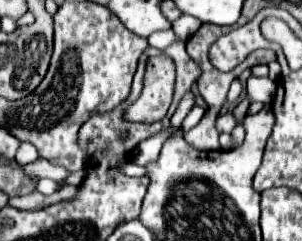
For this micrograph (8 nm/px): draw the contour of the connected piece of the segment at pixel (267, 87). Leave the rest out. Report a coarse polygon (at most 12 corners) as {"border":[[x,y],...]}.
{"border":[[268,77],[248,79],[248,97],[270,103],[276,83]]}

